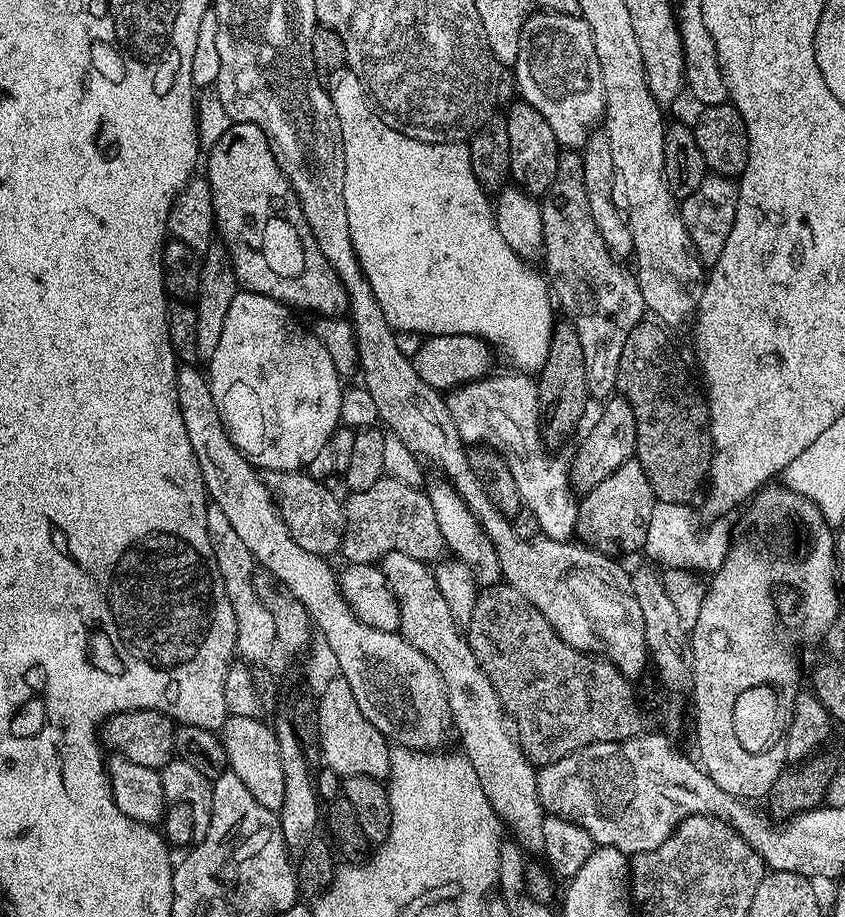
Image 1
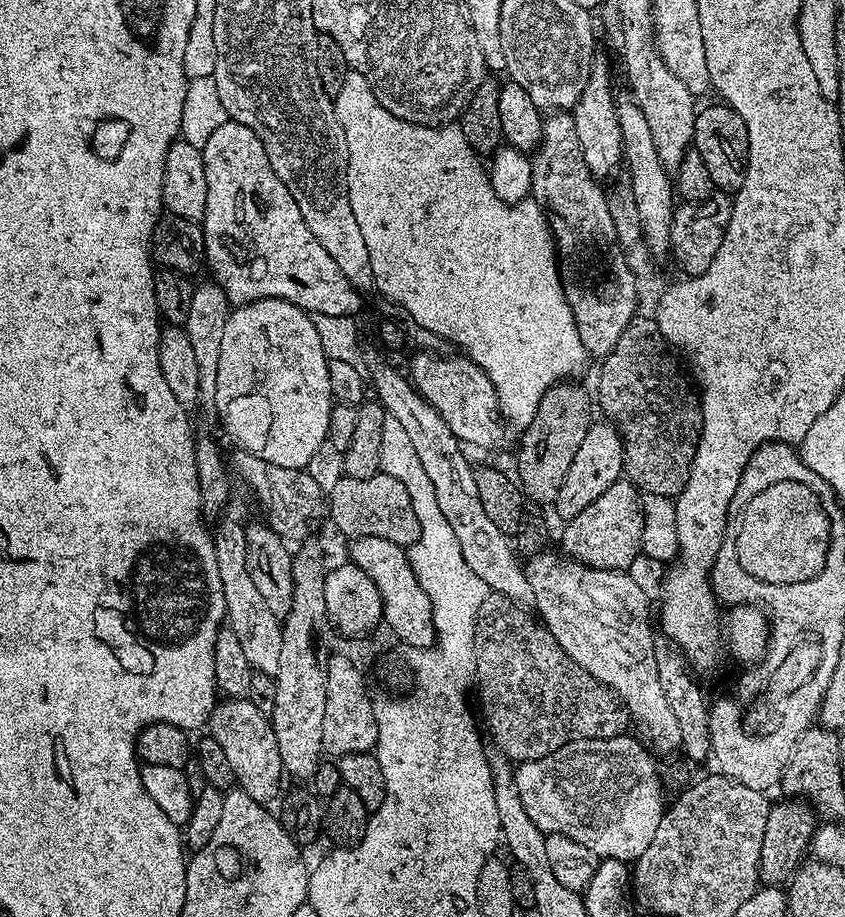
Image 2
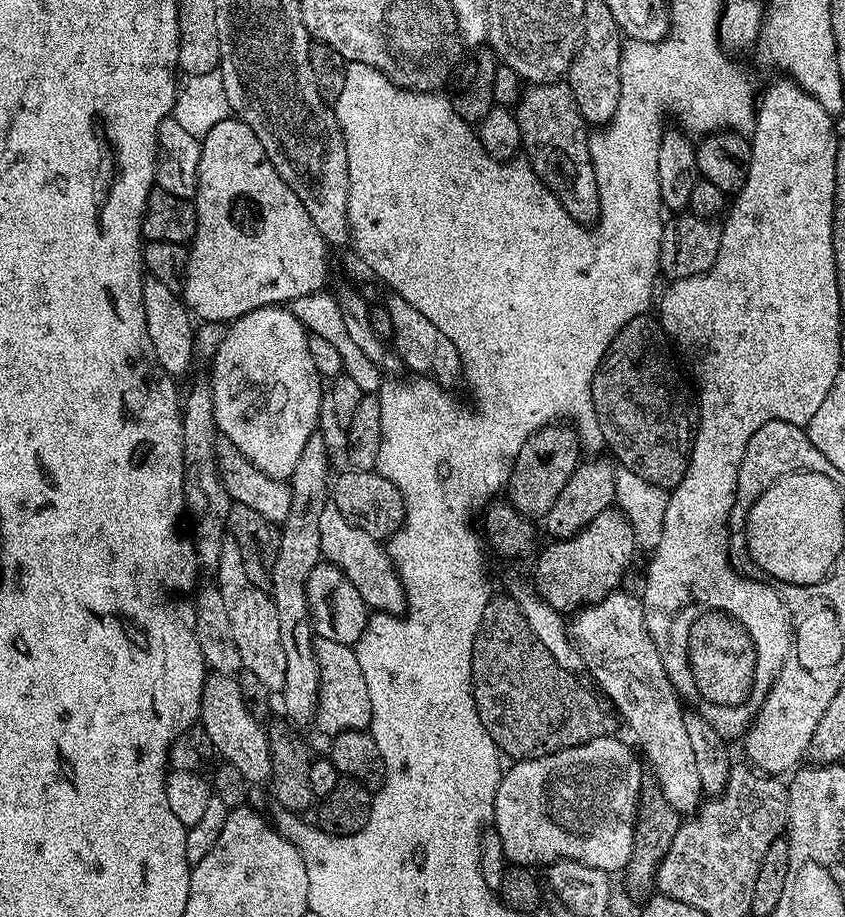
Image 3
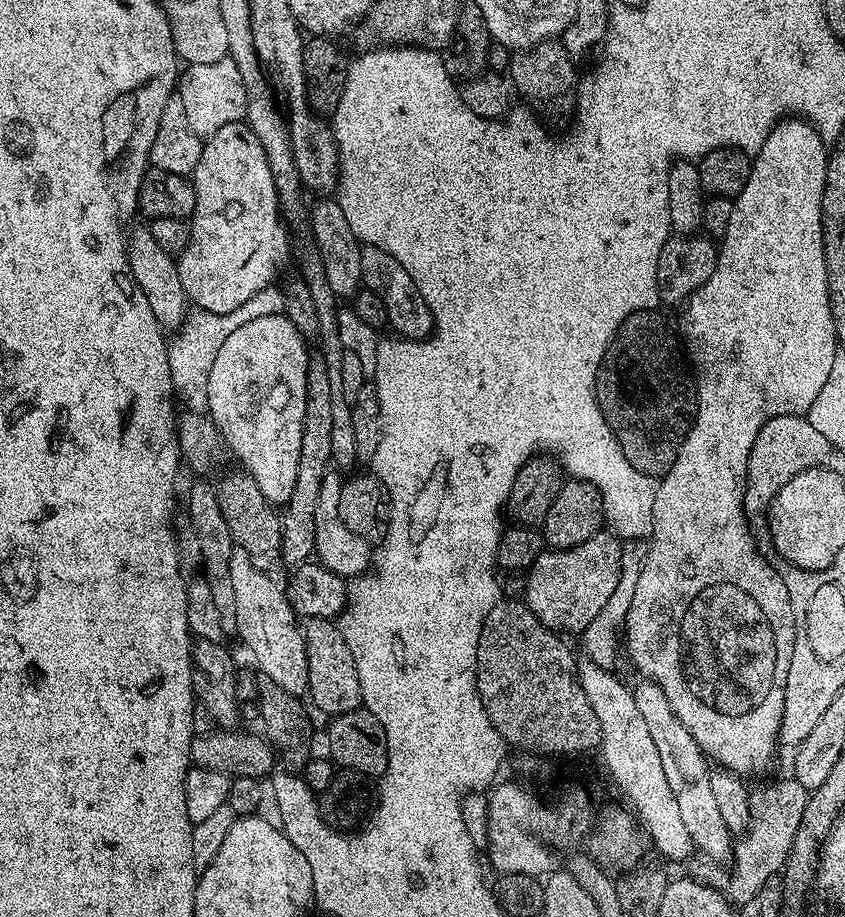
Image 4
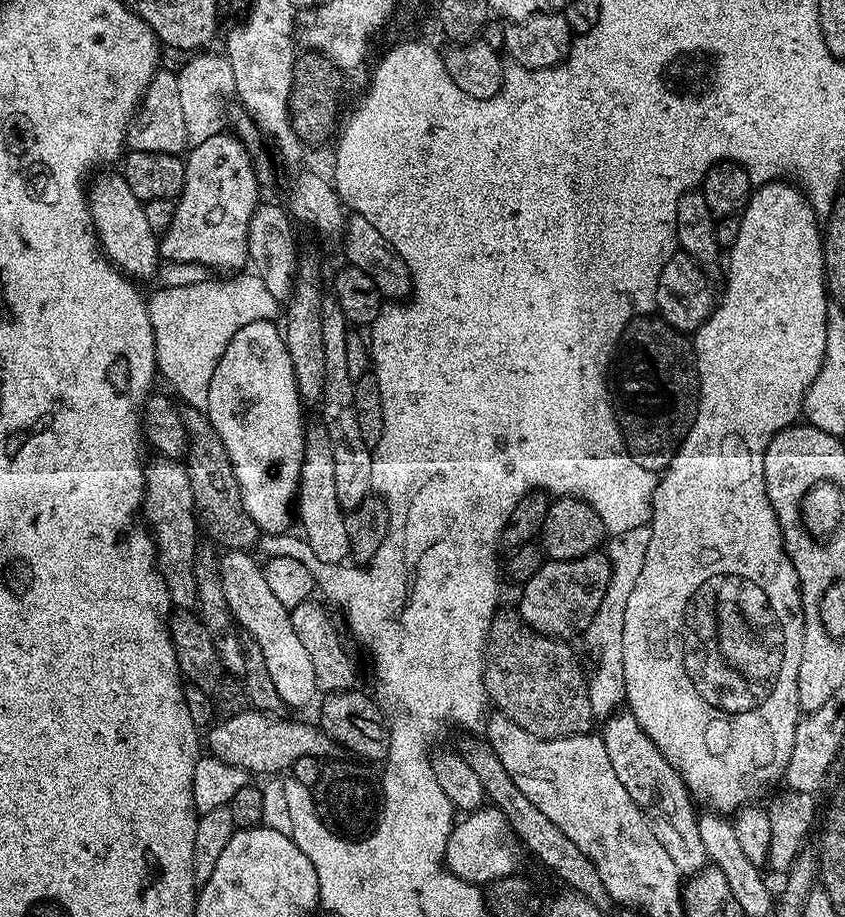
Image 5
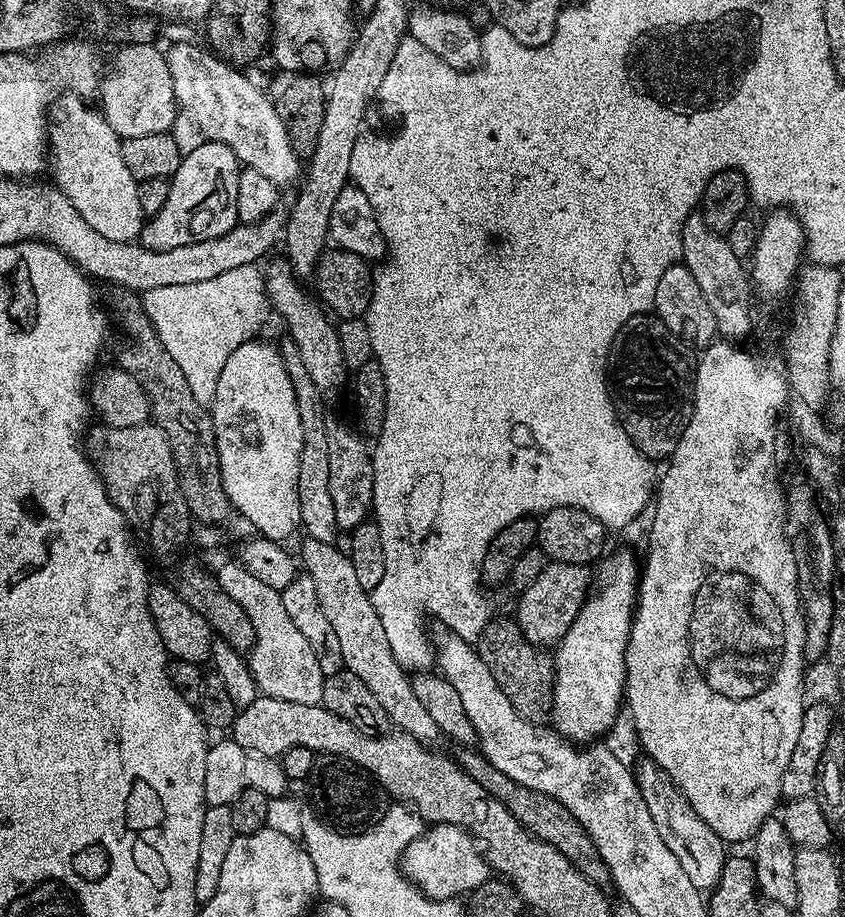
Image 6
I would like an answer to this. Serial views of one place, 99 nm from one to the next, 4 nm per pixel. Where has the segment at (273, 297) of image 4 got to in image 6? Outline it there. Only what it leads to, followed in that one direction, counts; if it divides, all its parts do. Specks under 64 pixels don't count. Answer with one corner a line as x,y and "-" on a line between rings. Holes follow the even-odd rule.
256,264
237,266
216,278
206,278
204,282
158,286
156,290
143,293
142,303
162,346
166,346
170,358
174,358
182,374
186,374
186,382
190,382
190,390
194,390
194,398
206,406
211,405
214,390
218,390
218,377
222,374
222,366
226,366
226,358
230,358
230,354
234,354
245,340
253,339
268,312
270,316
268,291
264,289
264,277

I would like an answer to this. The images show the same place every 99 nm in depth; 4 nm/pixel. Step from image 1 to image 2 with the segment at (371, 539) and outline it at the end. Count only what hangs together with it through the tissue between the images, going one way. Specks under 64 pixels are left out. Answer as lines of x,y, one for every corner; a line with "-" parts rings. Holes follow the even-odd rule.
379,471
370,478
341,475
339,479
332,488
332,496
330,492
326,500
327,511
332,511
332,524
338,531
345,532
348,538
386,538
386,542
401,546
416,541
420,533
418,514
414,514
414,502
410,502
410,494
398,478

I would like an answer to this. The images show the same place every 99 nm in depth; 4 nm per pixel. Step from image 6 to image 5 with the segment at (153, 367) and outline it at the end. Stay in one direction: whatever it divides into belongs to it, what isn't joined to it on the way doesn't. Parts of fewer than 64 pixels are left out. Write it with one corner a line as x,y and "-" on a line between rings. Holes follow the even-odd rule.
185,407
182,412
184,425
188,431
188,455
186,467
190,478
190,490
194,490
194,502
199,519
208,527
208,532
228,550
248,550
252,543
262,536
254,518
246,512
242,500
242,490
234,474
234,466
226,454
222,438
214,430
207,415
201,409

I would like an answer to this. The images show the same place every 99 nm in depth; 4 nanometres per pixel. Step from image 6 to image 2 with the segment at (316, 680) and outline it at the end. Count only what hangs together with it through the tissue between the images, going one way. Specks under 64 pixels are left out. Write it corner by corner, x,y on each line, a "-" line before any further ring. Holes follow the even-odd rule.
221,519
220,525
214,528
214,558
218,558
218,578
222,578
222,594
226,598
226,624
234,634
238,634
238,642
242,642
242,654
246,654
246,662
250,662
253,672
261,672
270,677
278,674
278,657
282,654
281,621
270,610
266,610
266,602
258,594
254,582
250,582
250,574
246,570
246,534
245,525
236,520

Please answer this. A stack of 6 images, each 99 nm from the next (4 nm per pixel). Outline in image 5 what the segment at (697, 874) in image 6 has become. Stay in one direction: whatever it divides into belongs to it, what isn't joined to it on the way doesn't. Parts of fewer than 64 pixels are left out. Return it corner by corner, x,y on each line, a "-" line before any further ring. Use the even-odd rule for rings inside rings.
617,711
607,723
609,724
602,731
602,739
606,754
610,754
610,766
614,766
614,774
618,774
618,782
626,786
626,794
634,798
648,820
650,830
654,830
654,838
662,842
662,847
666,854
670,854
674,866
678,866
682,874
699,872
709,863
709,859
706,846
702,846
702,838
698,834
698,808
695,808
697,805
683,778
664,757
662,750
650,742
631,712

